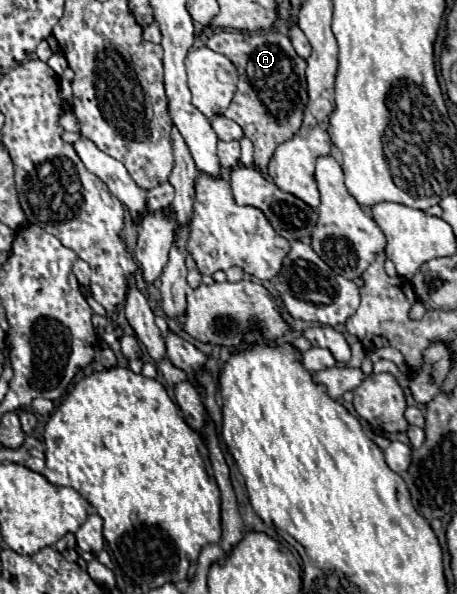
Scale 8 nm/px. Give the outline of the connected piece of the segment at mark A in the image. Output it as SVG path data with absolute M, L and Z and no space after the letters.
M214 30L208 40L206 46L214 52L220 52L224 56L230 58L230 62L236 66L238 74L240 74L240 82L238 82L238 90L230 102L230 106L226 108L224 116L234 120L242 130L244 136L252 140L254 144L254 164L266 172L266 166L276 150L278 144L286 142L288 138L292 138L296 134L296 130L302 124L302 112L304 106L308 102L308 94L306 94L306 60L300 58L296 54L296 50L292 48L292 42L288 40L288 36L280 34L280 32L240 32L240 30Z

